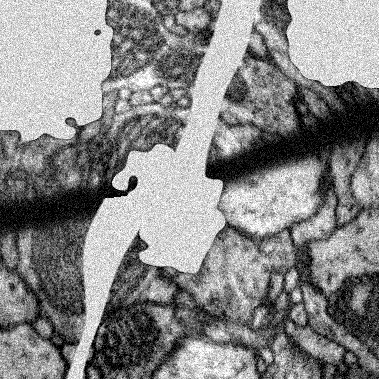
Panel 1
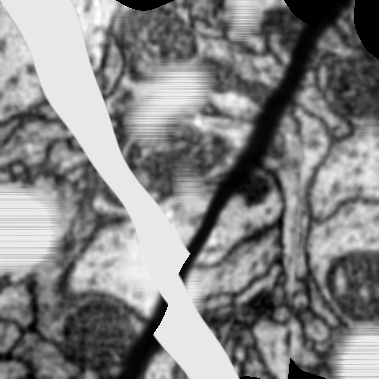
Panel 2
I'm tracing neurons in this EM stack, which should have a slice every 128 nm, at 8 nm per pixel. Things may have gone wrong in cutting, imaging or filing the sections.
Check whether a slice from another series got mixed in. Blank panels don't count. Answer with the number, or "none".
none

